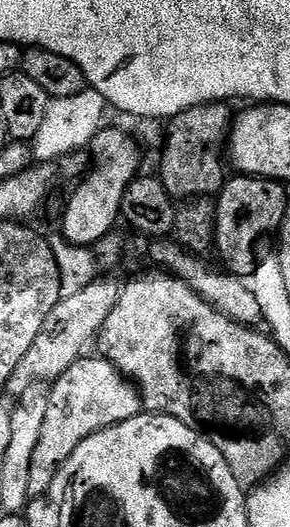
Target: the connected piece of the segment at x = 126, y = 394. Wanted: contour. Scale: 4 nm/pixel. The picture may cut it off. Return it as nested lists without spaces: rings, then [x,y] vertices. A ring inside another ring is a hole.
[[[84,358],[69,366],[61,378],[50,385],[49,414],[45,414],[45,426],[41,429],[41,442],[35,451],[35,461],[29,470],[29,494],[32,498],[46,496],[53,478],[61,466],[93,434],[111,428],[114,424],[129,422],[129,418],[144,411],[139,390],[127,377],[116,370],[108,360]]]

